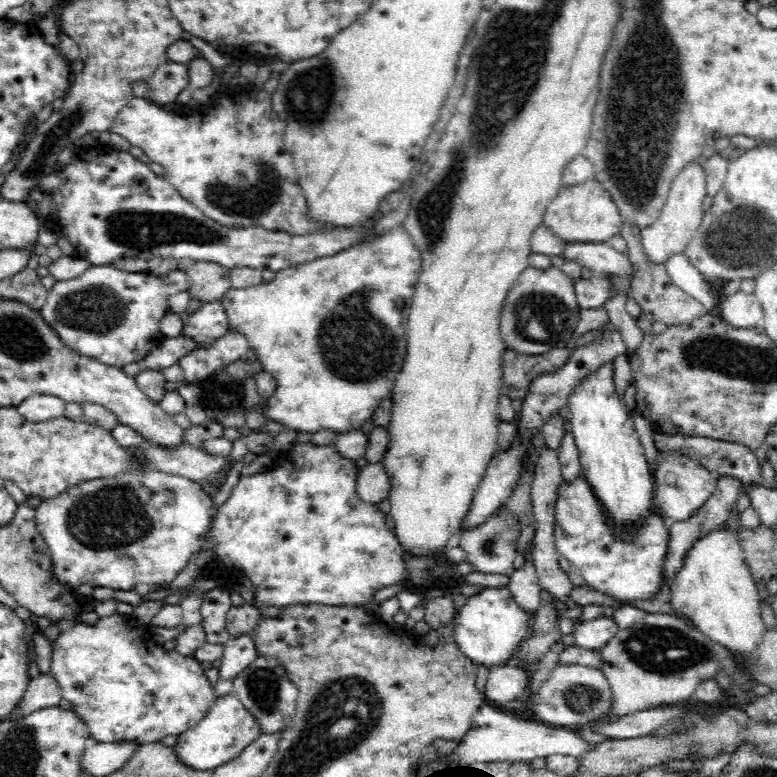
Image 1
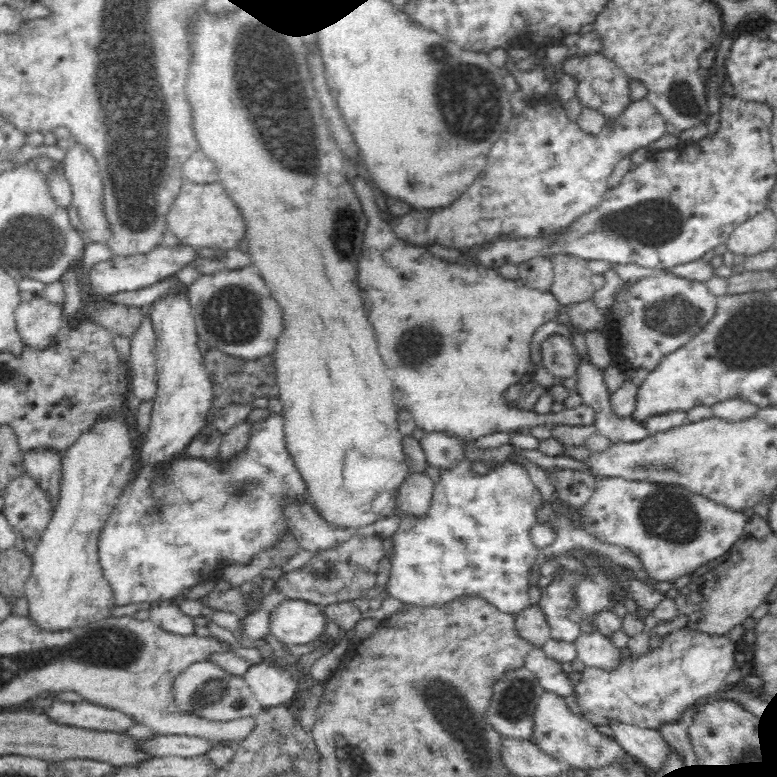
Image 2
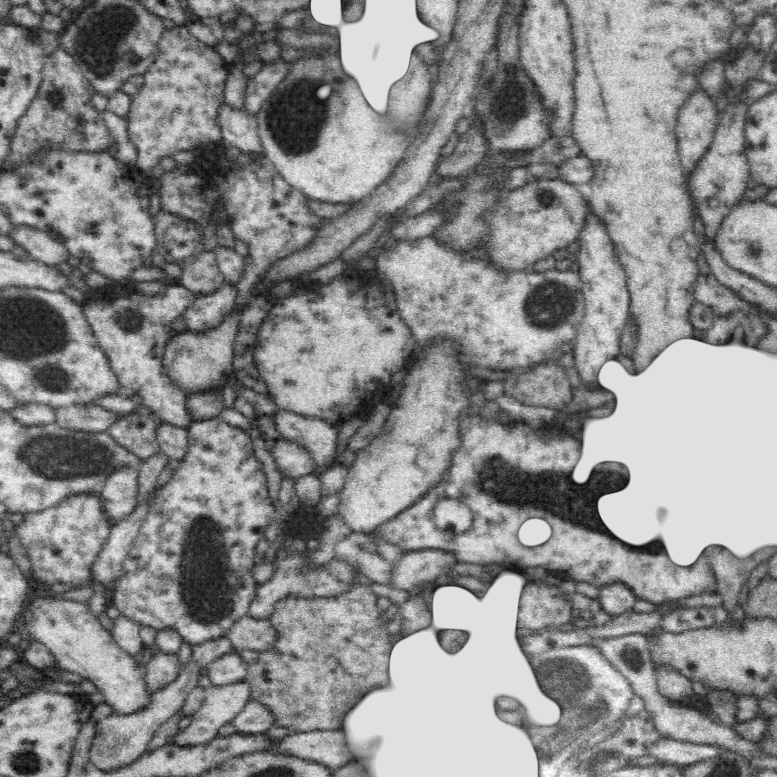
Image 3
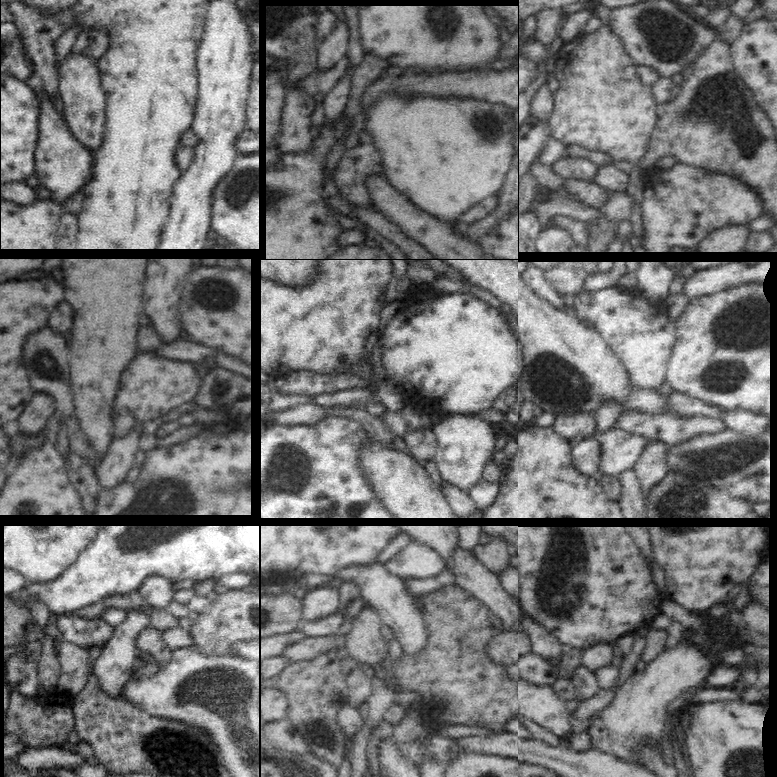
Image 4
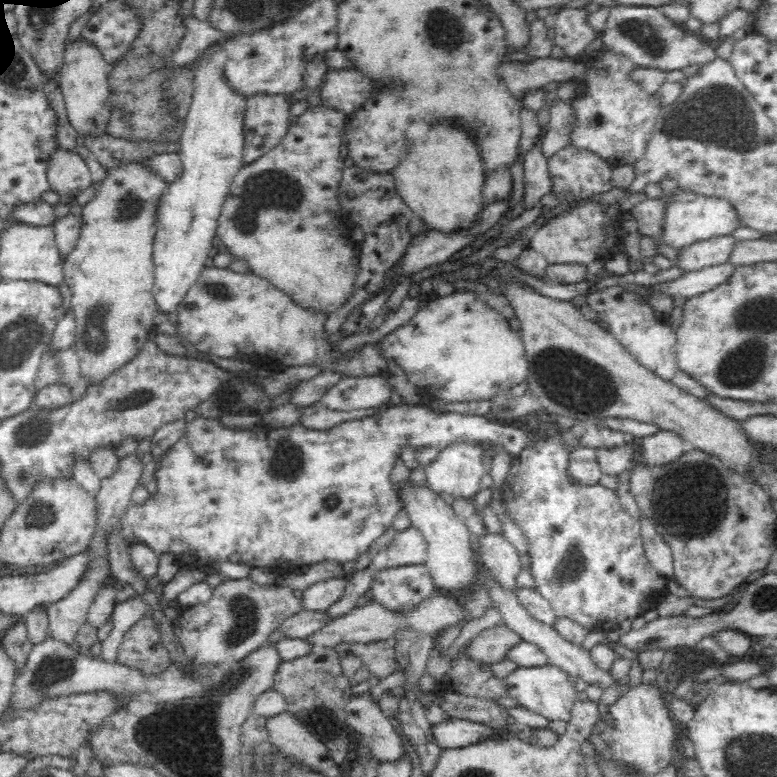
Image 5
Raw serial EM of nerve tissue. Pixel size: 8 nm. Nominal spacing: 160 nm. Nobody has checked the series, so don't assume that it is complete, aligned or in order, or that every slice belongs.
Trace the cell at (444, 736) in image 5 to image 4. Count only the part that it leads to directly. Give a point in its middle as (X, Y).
(599, 774)

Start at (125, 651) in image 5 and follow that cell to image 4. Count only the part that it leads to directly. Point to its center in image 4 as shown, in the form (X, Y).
(151, 642)

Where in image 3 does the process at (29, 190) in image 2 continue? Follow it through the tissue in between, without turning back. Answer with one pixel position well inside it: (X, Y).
(753, 238)

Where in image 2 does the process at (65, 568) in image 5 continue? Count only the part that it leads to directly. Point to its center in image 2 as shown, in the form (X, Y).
(173, 528)

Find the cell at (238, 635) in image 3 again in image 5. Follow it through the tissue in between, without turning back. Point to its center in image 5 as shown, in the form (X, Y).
(491, 646)

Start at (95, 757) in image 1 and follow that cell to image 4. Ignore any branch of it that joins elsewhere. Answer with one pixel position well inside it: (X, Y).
(533, 668)

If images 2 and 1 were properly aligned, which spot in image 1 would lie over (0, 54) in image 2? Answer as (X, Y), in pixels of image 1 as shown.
(776, 54)

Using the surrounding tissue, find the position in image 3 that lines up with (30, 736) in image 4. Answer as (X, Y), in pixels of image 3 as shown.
(750, 729)

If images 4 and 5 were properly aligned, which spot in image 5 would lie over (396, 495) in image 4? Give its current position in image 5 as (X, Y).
(394, 494)

